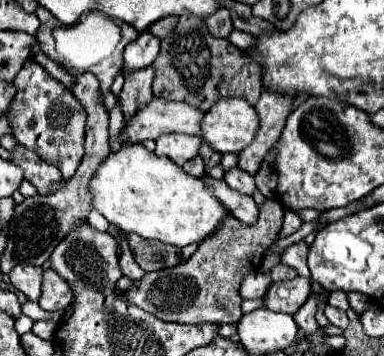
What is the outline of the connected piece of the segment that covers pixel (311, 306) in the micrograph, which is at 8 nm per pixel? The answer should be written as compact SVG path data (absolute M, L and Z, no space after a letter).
M311 295L309 297L309 301L293 315L293 319L295 319L295 323L297 323L297 327L303 331L303 335L305 337L311 337L317 329L319 329L319 325L317 325L317 321L315 321L315 311L317 311L317 305L319 305L319 299L315 297L315 295Z

